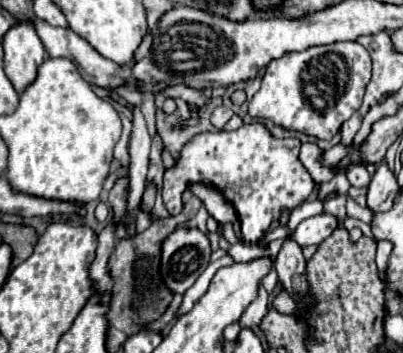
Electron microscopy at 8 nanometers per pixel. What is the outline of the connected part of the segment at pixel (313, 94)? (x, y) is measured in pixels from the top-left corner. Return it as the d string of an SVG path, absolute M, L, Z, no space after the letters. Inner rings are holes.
M358 41L308 47L308 51L282 55L270 63L270 71L266 71L260 91L250 101L248 113L256 119L270 119L284 129L332 139L342 123L360 109L370 71L370 55ZM306 115L310 123L306 123Z

